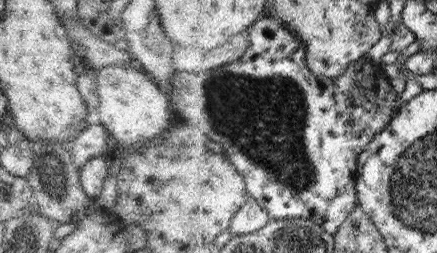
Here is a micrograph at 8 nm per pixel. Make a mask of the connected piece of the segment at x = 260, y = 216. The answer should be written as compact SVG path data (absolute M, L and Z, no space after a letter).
M250 197L233 219L229 237L261 231L272 220L267 208L260 201Z

